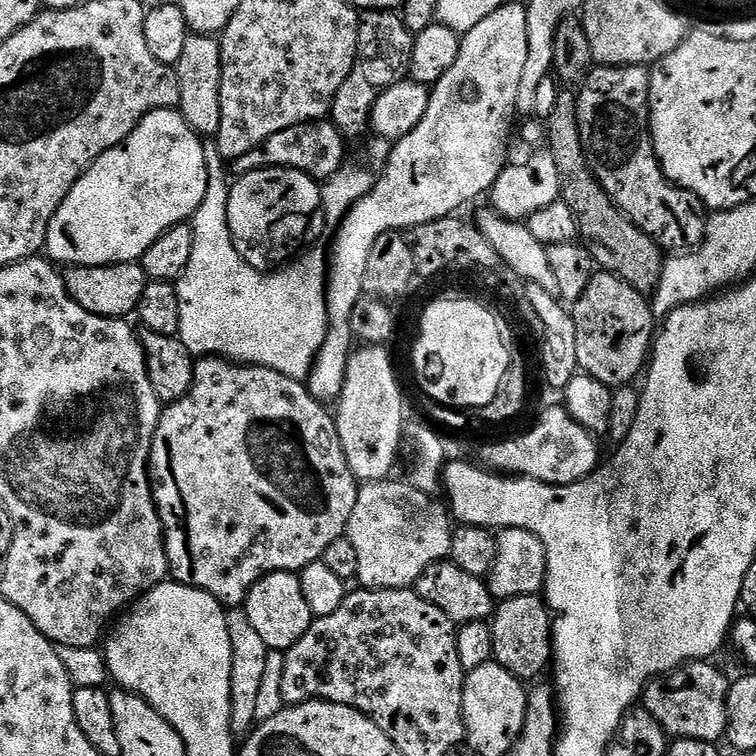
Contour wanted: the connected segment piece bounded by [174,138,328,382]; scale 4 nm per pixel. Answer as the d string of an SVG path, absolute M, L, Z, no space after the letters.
M215 139L204 140L204 157L208 167L206 198L200 200L198 210L190 221L194 234L194 250L190 253L190 266L175 281L178 310L180 311L179 337L192 352L193 357L222 356L238 364L260 364L270 370L278 370L290 378L307 381L316 361L318 350L328 333L326 310L326 252L320 246L312 246L287 266L267 274L251 268L238 254L228 225L229 173L226 161L218 154Z

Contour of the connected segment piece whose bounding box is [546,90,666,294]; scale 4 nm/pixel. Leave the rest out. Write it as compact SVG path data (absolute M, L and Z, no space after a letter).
M560 91L558 106L554 106L554 111L546 121L546 148L552 153L558 166L560 199L564 200L566 206L570 206L571 212L574 213L580 231L579 239L583 248L592 255L597 269L617 276L622 282L634 286L634 290L651 294L655 292L660 281L665 253L659 244L654 243L638 226L634 226L634 222L630 222L628 215L606 194L600 179L589 168L578 126L577 99L575 91Z

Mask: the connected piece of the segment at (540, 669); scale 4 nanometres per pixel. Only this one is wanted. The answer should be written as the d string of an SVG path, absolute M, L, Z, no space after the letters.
M519 596L499 601L490 617L494 650L492 659L522 682L532 682L544 672L544 667L554 660L552 650L552 616L548 605L540 596Z

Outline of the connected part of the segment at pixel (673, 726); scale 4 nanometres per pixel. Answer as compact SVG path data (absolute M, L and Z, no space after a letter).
M693 660L673 668L670 672L661 672L645 684L642 691L642 707L660 723L669 737L682 740L706 740L716 742L725 735L728 727L728 690L729 677L724 677L708 660Z

